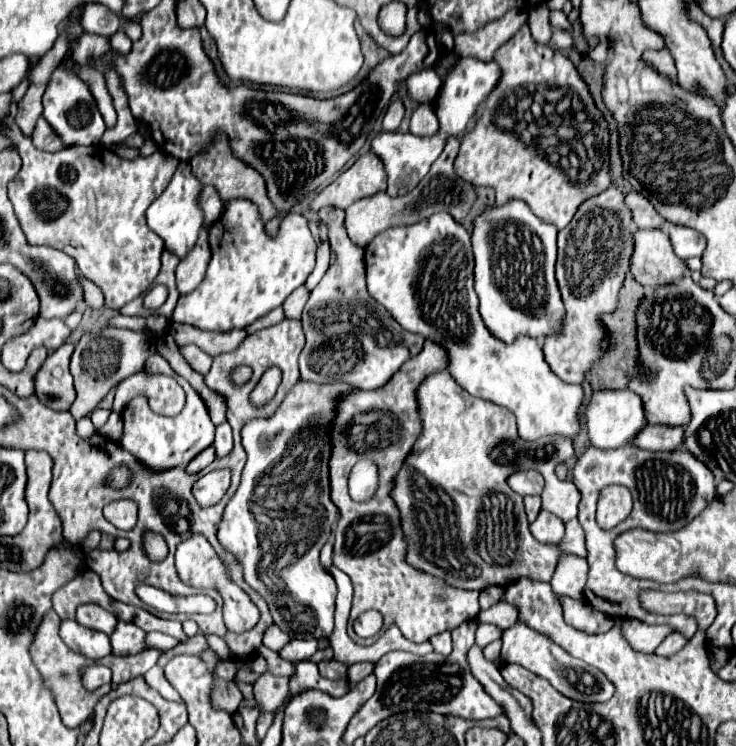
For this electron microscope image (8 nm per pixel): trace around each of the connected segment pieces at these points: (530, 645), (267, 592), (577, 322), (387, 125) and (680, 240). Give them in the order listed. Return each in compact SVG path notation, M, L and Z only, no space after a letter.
M517 622L508 630L504 630L500 658L505 662L528 668L530 672L546 678L560 694L576 702L606 702L614 694L614 686L606 680L606 676L600 670L588 666L582 660L572 658L558 644L554 644L548 636L532 630L525 623Z
M300 380L272 418L254 418L244 424L242 446L248 454L248 460L240 486L226 504L222 522L218 526L220 544L240 560L246 582L264 596L274 624L288 632L290 638L328 638L334 624L332 600L336 598L336 582L328 572L322 570L320 550L330 538L332 526L338 518L338 508L330 500L328 486L328 426L332 422L340 392L348 390L352 390L348 384L312 384Z
M610 186L608 190L588 198L578 208L572 222L558 230L556 282L566 306L566 316L560 332L546 336L542 352L550 370L566 384L580 384L594 360L598 360L608 348L600 314L616 308L618 292L628 274L632 254L632 226L630 210L624 206L624 194L616 186Z
M394 100L388 110L384 114L382 120L382 128L386 132L392 132L398 130L405 114L404 104L401 100Z
M668 224L666 232L668 232L670 240L672 240L672 248L674 248L676 256L680 256L682 260L702 254L702 250L704 250L704 238L698 232L690 230L690 228L674 226L674 224Z

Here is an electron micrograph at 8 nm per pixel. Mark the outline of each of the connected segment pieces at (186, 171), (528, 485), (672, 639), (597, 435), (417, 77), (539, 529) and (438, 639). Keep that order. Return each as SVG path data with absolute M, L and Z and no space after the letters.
M180 162L178 170L174 172L172 182L168 184L168 188L160 194L160 198L148 206L146 210L146 220L148 220L148 228L152 232L156 232L162 240L166 250L174 252L178 258L184 258L184 254L188 250L192 250L192 246L196 244L200 226L202 226L202 210L196 204L196 196L200 192L202 184L192 176L190 172L190 164L188 162Z
M536 470L530 472L514 472L508 478L508 484L512 486L514 492L518 492L520 496L528 496L528 494L542 494L544 488L544 476Z
M672 632L672 634L666 636L666 640L658 646L656 654L660 656L672 656L672 654L676 654L686 642L688 642L688 638L684 638L684 636L678 634L678 632Z
M604 390L592 392L592 398L584 410L586 430L592 446L596 448L618 448L630 442L646 424L642 400L630 390Z
M434 68L414 72L404 82L404 86L408 90L408 96L412 96L412 100L416 100L418 104L430 104L438 96L440 84L442 82L440 82L438 74L434 72Z
M540 510L540 514L534 520L534 524L530 524L530 532L534 534L534 538L538 542L556 544L564 536L564 522L558 516L554 516L552 512Z
M444 631L430 638L430 644L434 646L436 654L448 656L452 652L452 638L450 631Z

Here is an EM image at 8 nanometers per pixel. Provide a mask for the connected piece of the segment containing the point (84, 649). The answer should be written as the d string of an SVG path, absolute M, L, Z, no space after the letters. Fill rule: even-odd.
M62 620L60 638L68 648L72 648L78 654L84 654L90 660L100 660L112 652L110 640L104 632L86 628L76 620Z

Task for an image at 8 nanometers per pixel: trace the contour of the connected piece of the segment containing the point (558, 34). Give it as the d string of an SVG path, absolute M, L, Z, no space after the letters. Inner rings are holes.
M554 30L554 34L552 34L552 44L554 44L556 48L560 48L560 50L572 48L572 36L570 36L570 32L568 32L568 30Z

